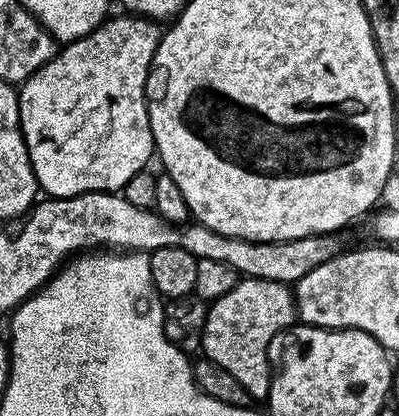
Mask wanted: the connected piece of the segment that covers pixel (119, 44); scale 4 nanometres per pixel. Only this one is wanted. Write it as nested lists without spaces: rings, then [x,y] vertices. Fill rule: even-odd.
[[[137,16],[122,17],[126,18],[111,17],[109,20],[103,22],[102,25],[95,28],[94,31],[88,35],[88,37],[81,38],[80,40],[76,40],[75,42],[65,43],[65,45],[63,45],[61,49],[59,49],[57,53],[55,53],[54,58],[52,60],[48,60],[48,64],[44,64],[36,72],[32,72],[32,76],[28,76],[25,82],[21,83],[19,90],[22,91],[17,91],[16,97],[18,99],[18,111],[20,112],[20,126],[22,128],[22,135],[24,136],[24,140],[26,141],[26,147],[28,148],[28,152],[30,153],[30,163],[32,164],[32,168],[34,169],[34,175],[36,176],[36,180],[38,181],[38,185],[43,195],[52,198],[71,198],[72,196],[76,196],[77,194],[96,194],[99,192],[121,191],[122,186],[124,184],[128,184],[128,180],[132,180],[132,176],[136,176],[136,172],[147,169],[148,163],[146,163],[146,161],[148,161],[150,157],[152,159],[155,157],[156,151],[154,149],[154,137],[152,136],[152,128],[150,127],[150,107],[148,105],[148,97],[146,98],[146,77],[149,76],[150,66],[152,70],[152,63],[155,61],[156,55],[158,53],[158,40],[160,37],[160,29],[158,30],[159,23],[148,18],[139,18]]]

